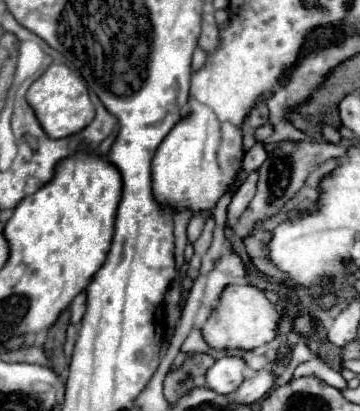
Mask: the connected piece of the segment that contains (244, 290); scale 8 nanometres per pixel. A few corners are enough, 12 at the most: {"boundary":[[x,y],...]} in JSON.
{"boundary":[[229,284],[201,328],[215,350],[275,338],[277,308],[249,284]]}

